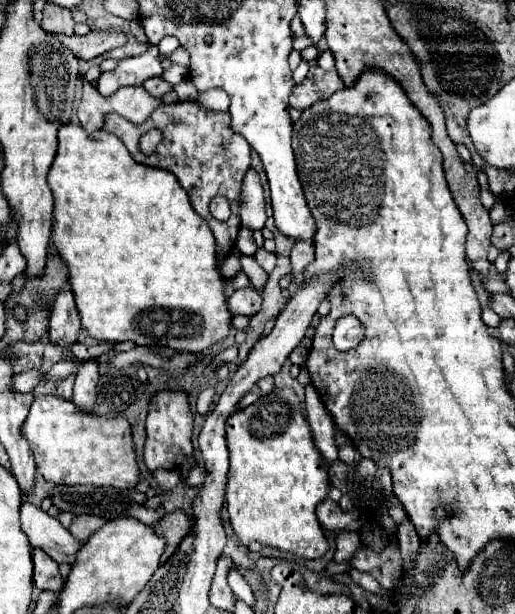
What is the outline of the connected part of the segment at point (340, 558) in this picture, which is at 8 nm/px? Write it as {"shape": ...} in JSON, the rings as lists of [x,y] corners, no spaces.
{"shape":[[[337,531],[335,545],[337,545],[337,551],[335,551],[333,561],[337,561],[337,563],[351,561],[355,549],[359,547],[359,535],[353,531]]]}

